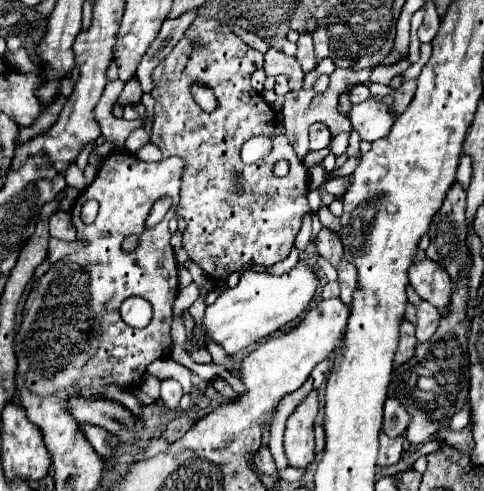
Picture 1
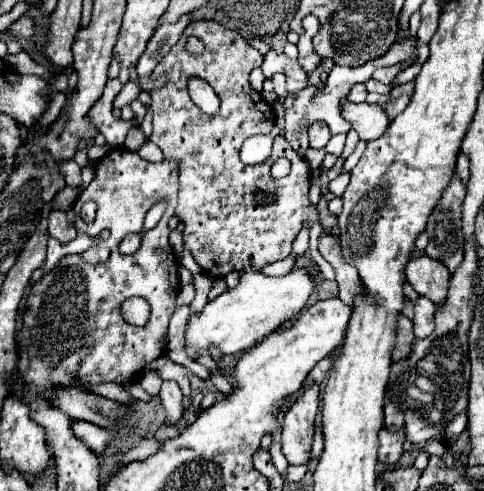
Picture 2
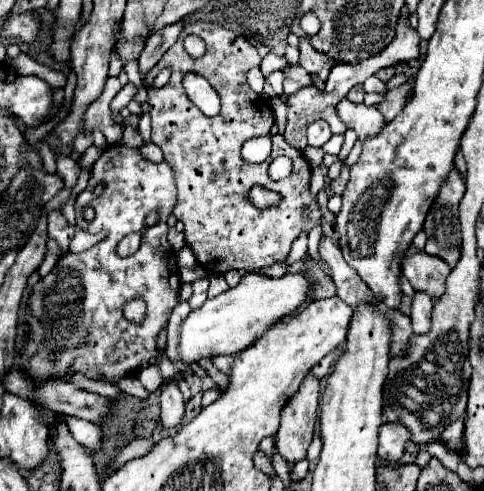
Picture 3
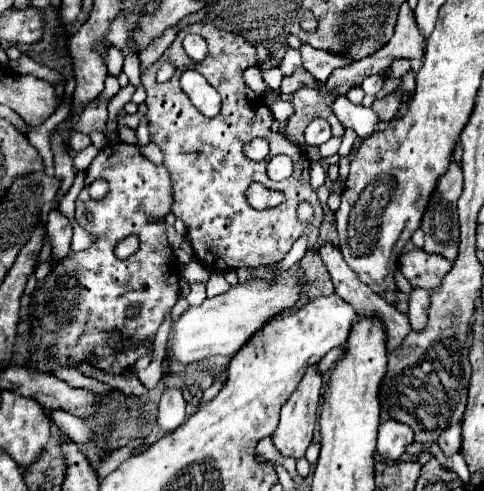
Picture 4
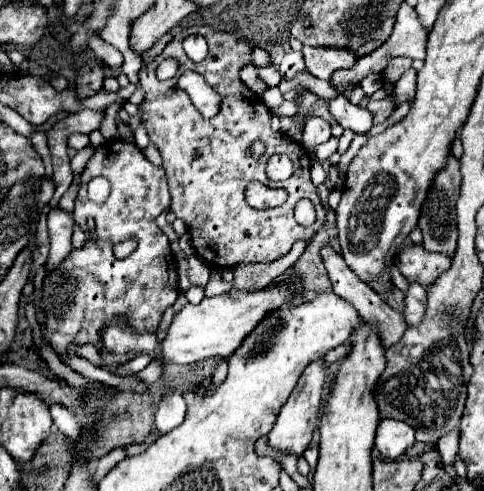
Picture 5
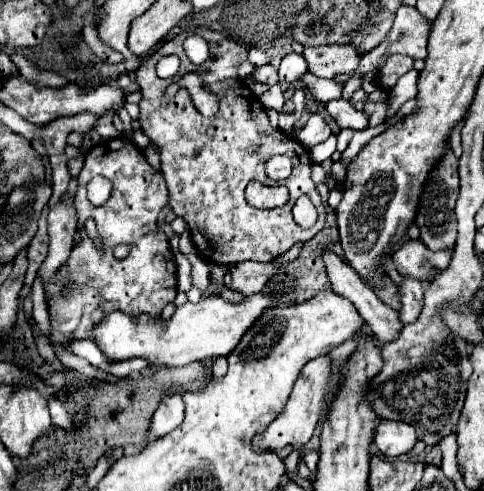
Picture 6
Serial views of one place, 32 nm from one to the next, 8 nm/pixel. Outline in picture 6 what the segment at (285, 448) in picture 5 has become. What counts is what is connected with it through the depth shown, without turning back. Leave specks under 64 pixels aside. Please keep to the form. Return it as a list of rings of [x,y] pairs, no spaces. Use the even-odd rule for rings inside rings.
[[[320,356],[312,362],[308,362],[304,366],[304,370],[300,372],[300,378],[296,380],[296,388],[292,390],[288,404],[284,406],[284,412],[280,412],[280,416],[268,426],[268,430],[264,434],[258,434],[254,438],[254,450],[264,450],[264,448],[272,448],[272,450],[282,450],[286,446],[292,446],[294,450],[302,452],[302,448],[306,446],[306,442],[312,438],[312,432],[320,420],[320,412],[324,406],[324,392],[330,380],[330,358],[328,356]]]

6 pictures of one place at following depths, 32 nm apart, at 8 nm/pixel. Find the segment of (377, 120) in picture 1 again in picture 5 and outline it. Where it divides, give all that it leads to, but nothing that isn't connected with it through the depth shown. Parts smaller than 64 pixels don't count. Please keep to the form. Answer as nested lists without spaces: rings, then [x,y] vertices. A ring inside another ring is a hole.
[[[338,96],[336,100],[330,100],[330,112],[340,122],[342,128],[352,128],[358,134],[366,134],[372,128],[372,112],[368,108],[354,106],[346,96]]]

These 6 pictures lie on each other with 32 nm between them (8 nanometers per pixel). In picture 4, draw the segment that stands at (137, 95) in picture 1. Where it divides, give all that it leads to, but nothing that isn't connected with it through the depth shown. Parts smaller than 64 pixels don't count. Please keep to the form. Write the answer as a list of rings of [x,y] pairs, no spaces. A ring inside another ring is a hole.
[[[128,84],[128,86],[124,86],[124,88],[112,98],[112,102],[110,102],[110,106],[108,106],[108,112],[110,112],[110,122],[108,122],[108,126],[110,126],[110,128],[116,126],[116,116],[118,116],[120,110],[130,102],[132,94],[134,94],[134,86]]]

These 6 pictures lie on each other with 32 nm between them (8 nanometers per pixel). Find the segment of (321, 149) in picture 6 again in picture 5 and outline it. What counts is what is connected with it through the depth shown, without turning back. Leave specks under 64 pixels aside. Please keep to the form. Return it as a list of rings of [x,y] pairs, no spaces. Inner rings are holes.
[[[330,138],[330,140],[326,140],[324,144],[320,144],[318,148],[316,148],[316,158],[320,160],[320,162],[324,162],[324,160],[328,160],[334,152],[336,152],[336,148],[338,148],[338,138]]]

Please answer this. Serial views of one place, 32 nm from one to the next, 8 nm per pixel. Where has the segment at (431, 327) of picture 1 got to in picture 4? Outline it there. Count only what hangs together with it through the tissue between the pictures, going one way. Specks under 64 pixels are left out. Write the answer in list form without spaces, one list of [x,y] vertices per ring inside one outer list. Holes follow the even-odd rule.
[[[414,288],[410,294],[410,310],[408,310],[408,318],[414,330],[424,330],[426,322],[428,322],[428,308],[430,308],[430,300],[428,300],[428,292],[422,288]]]

